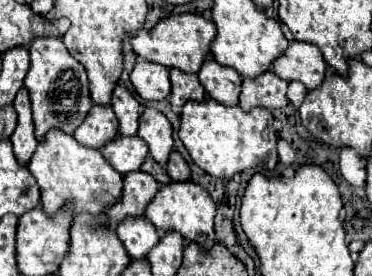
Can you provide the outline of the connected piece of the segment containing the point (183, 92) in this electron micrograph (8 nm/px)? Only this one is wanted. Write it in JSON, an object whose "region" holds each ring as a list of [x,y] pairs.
{"region":[[[170,69],[170,83],[172,83],[172,93],[168,99],[176,115],[180,115],[180,109],[186,101],[204,99],[204,87],[198,81],[198,73],[184,73],[180,69]]]}

